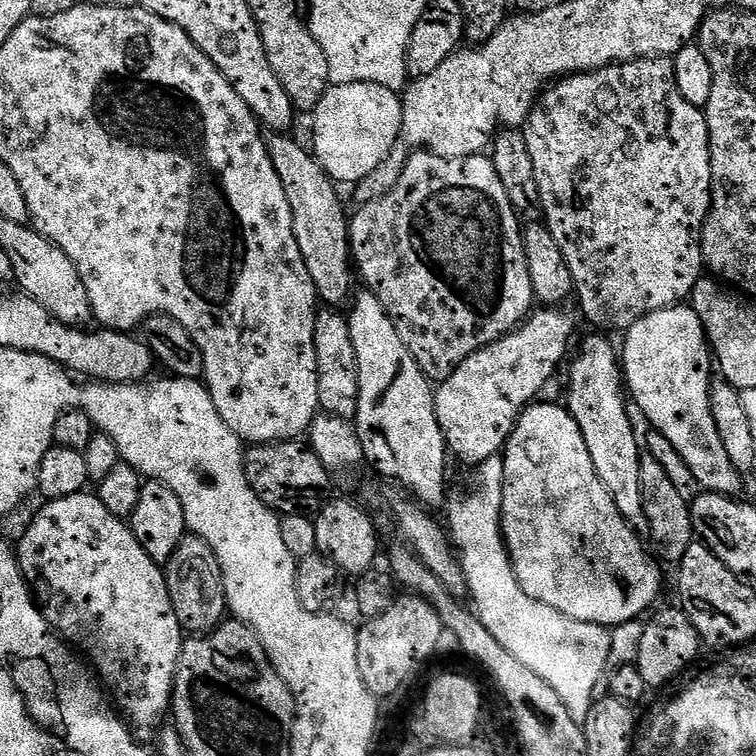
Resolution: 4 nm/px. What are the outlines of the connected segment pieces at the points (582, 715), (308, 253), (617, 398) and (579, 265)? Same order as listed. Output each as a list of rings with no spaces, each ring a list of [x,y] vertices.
[[[502,454],[491,455],[476,466],[472,478],[472,490],[464,495],[461,500],[449,499],[448,508],[448,529],[449,539],[453,547],[457,550],[460,567],[466,578],[469,597],[474,610],[480,621],[490,634],[498,642],[509,650],[518,661],[524,666],[533,670],[540,678],[545,678],[554,690],[558,691],[558,696],[562,698],[563,704],[570,711],[570,716],[576,722],[583,725],[591,716],[592,706],[597,692],[596,688],[607,671],[611,648],[611,631],[596,623],[584,623],[570,618],[555,610],[552,606],[538,602],[537,599],[530,598],[522,586],[519,585],[517,575],[514,574],[512,560],[509,558],[508,550],[505,546],[503,528],[501,526],[502,512],[502,490],[505,480],[505,462]]]
[[[272,134],[267,137],[266,143],[290,202],[294,234],[306,262],[306,270],[310,270],[310,278],[316,284],[317,297],[325,305],[347,305],[353,295],[352,276],[354,280],[354,261],[348,238],[349,217],[346,212],[344,216],[340,196],[336,193],[337,185],[324,172],[323,166],[308,148],[304,149],[290,137],[288,134]]]
[[[592,335],[596,336],[585,342],[580,357],[572,364],[572,373],[568,376],[566,407],[581,428],[598,478],[608,487],[614,498],[614,506],[618,506],[622,518],[627,520],[637,537],[647,537],[648,519],[644,509],[644,487],[640,481],[642,444],[636,441],[636,432],[628,417],[629,401],[626,399],[626,384],[622,379],[622,360],[617,345],[615,348],[604,337],[607,335]]]
[[[645,58],[642,60],[633,60],[627,64],[614,64],[606,68],[596,68],[593,72],[577,72],[569,74],[553,83],[539,97],[538,103],[532,109],[528,119],[522,125],[522,131],[525,136],[526,146],[529,147],[530,157],[534,162],[534,170],[536,171],[538,190],[540,191],[540,208],[542,209],[543,219],[546,226],[550,230],[550,234],[554,238],[554,242],[558,242],[558,250],[562,250],[562,254],[566,258],[566,262],[570,266],[570,274],[572,275],[572,283],[574,285],[575,295],[580,296],[580,308],[584,311],[584,316],[593,324],[593,329],[608,330],[604,328],[613,328],[614,331],[623,333],[625,330],[632,328],[634,322],[638,322],[646,314],[657,312],[663,308],[675,308],[681,302],[687,301],[692,295],[692,288],[705,275],[706,265],[704,263],[704,223],[708,220],[708,213],[712,211],[712,159],[710,158],[710,146],[708,145],[708,117],[703,111],[700,112],[693,101],[684,97],[684,91],[678,86],[676,81],[676,66],[671,59],[668,58]]]

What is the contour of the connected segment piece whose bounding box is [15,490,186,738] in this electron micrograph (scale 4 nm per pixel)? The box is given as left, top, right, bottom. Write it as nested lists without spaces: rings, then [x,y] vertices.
[[[85,490],[70,498],[47,501],[43,505],[45,508],[40,513],[37,511],[29,522],[25,537],[20,540],[15,549],[16,559],[20,561],[22,574],[28,581],[48,625],[59,633],[73,649],[83,653],[87,663],[94,669],[95,675],[102,681],[103,687],[110,693],[115,707],[119,709],[123,719],[130,725],[131,731],[140,738],[145,738],[144,736],[155,737],[165,723],[164,715],[167,717],[172,707],[172,691],[176,689],[176,671],[180,665],[180,651],[184,648],[186,632],[178,622],[178,614],[174,614],[174,606],[170,602],[170,594],[168,593],[165,569],[155,560],[152,560],[150,554],[146,554],[146,550],[138,542],[138,538],[132,532],[131,527],[121,517],[110,514],[110,510],[106,510],[106,506],[100,500],[99,495],[92,493],[91,496],[90,493],[91,491]]]

